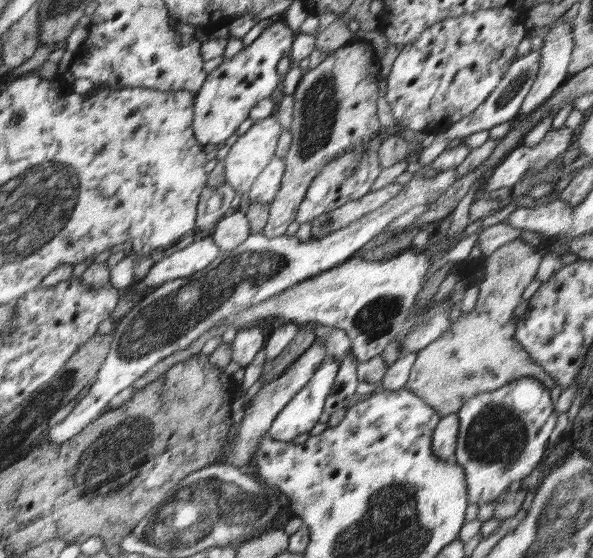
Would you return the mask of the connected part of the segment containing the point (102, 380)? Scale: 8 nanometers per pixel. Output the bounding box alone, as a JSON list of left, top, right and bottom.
[47,168,457,444]

